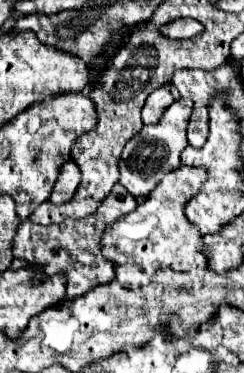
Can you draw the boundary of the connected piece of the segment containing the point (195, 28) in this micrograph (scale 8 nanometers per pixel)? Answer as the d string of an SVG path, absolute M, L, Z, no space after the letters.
M178 18L176 22L168 22L166 26L162 26L160 32L172 40L186 40L186 38L194 38L194 36L202 34L204 28L200 22L196 22L192 18Z

